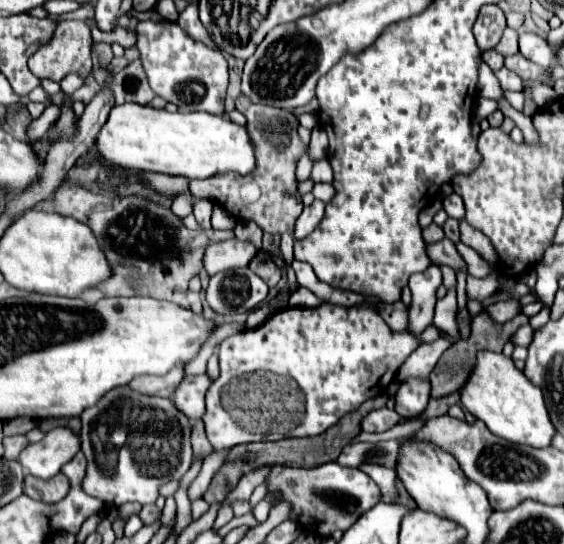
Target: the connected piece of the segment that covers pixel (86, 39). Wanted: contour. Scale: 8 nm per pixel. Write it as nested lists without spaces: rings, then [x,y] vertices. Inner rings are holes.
[[[82,20],[58,22],[58,26],[56,26],[56,30],[54,30],[54,34],[50,38],[50,42],[46,42],[44,46],[40,46],[40,50],[36,50],[36,54],[32,54],[32,58],[28,60],[28,68],[30,68],[30,72],[34,76],[38,76],[38,78],[50,78],[54,82],[60,82],[68,74],[80,74],[82,78],[86,78],[92,72],[90,46],[92,46],[90,28]]]

